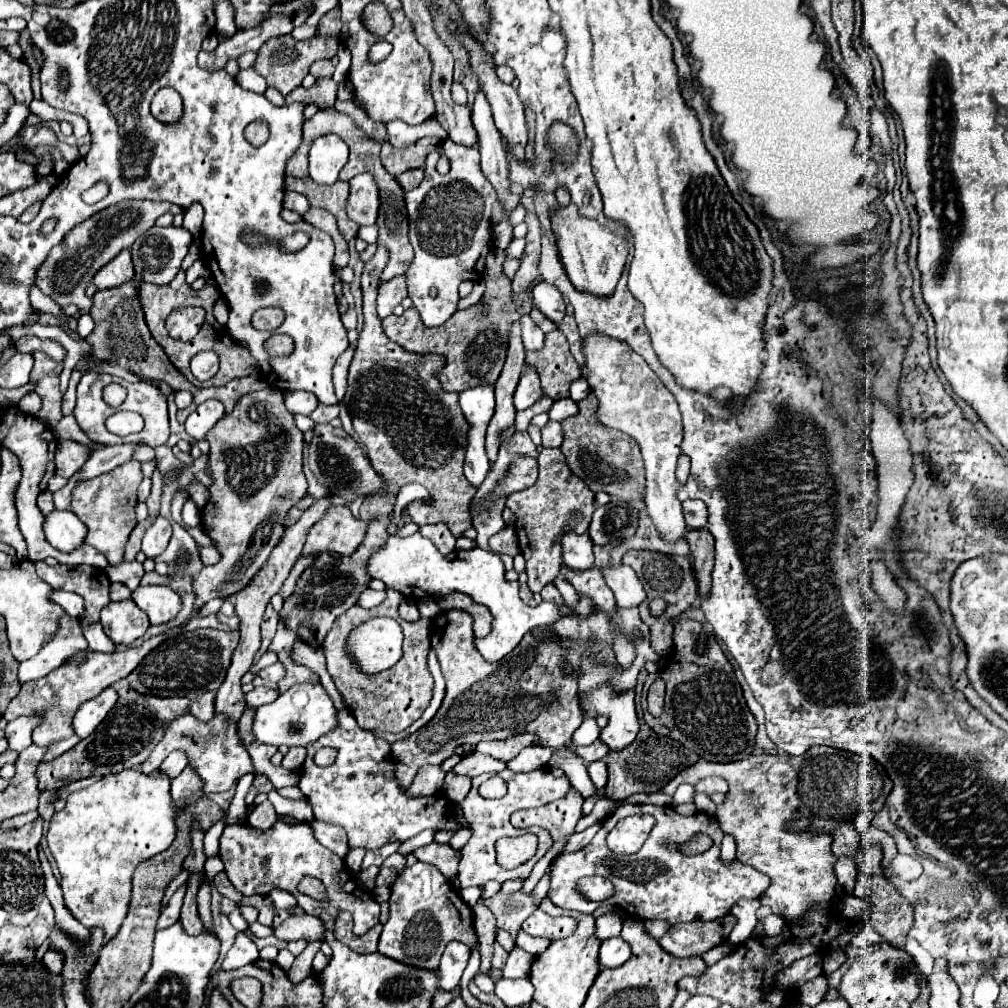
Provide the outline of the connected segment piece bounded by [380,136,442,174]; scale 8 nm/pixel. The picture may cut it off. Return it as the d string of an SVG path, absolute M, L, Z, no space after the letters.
M436 136L422 138L408 148L394 148L388 142L384 142L380 160L382 160L382 166L390 170L390 174L402 174L412 168L422 168L426 156L430 152L434 152L436 148L440 148L440 144L442 144L442 140Z

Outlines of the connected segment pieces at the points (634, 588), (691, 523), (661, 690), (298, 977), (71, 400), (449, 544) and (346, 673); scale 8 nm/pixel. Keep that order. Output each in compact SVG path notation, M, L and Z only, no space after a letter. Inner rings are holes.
M624 564L604 566L600 572L602 572L606 586L614 592L616 606L630 608L630 606L638 606L644 600L646 596L644 586L630 566L624 566Z
M684 500L682 502L682 510L684 510L684 522L688 526L688 530L702 530L706 526L706 504L700 500Z
M654 680L654 684L648 690L648 711L654 716L659 716L664 710L665 682Z
M310 942L308 948L306 948L300 956L296 956L292 968L288 970L288 980L290 980L292 984L300 984L304 978L310 976L310 970L312 970L312 958L314 958L316 952L320 950L320 944L322 944L322 942Z
M72 372L70 376L70 382L68 382L68 390L64 392L64 398L62 398L62 412L64 416L70 416L74 412L74 404L76 404L76 386L80 382L80 372Z
M442 522L440 524L420 526L420 534L426 536L426 538L430 538L442 554L449 554L456 550L457 539L452 536L452 532L448 530L448 526L444 526Z
M387 589L386 591L387 597L376 608L364 610L364 608L354 604L340 618L336 618L332 630L324 638L322 648L324 648L324 654L326 654L328 674L332 676L338 692L342 694L348 710L354 714L358 724L362 728L380 730L380 732L402 732L402 730L406 730L412 722L416 722L422 716L422 712L428 708L428 704L432 700L434 678L432 678L432 674L428 670L428 652L431 650L431 622L427 622L423 617L415 622L401 619L398 613L398 606L404 596L392 589ZM376 616L390 616L402 626L402 632L404 632L404 656L390 670L384 670L380 674L374 674L374 676L366 676L366 674L358 672L354 668L354 664L348 660L348 656L344 652L344 642L346 642L346 636L350 634L350 630L354 626L358 626L364 620L376 618Z

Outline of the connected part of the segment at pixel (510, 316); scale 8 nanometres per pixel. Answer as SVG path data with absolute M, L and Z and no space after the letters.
M492 248L492 252L486 258L484 268L484 280L486 290L482 300L468 308L458 310L448 322L436 328L424 326L420 320L420 314L416 308L406 310L402 316L388 316L382 322L384 334L402 346L408 352L414 354L442 354L446 364L440 372L436 372L436 378L440 380L442 388L446 392L464 392L478 384L494 384L496 378L502 372L506 350L508 350L508 330L512 322L516 322L522 314L530 314L532 300L530 294L514 296L510 290L510 280L502 274L502 264L506 260L506 254L500 252L500 248Z

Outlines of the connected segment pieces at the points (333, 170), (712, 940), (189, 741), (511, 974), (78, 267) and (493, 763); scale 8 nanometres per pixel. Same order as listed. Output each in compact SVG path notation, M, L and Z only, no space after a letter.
M337 135L317 138L310 148L310 178L318 184L334 184L348 157L348 146Z
M726 914L724 918L716 918L712 922L670 926L658 944L674 956L700 956L706 950L726 942L734 926L736 918L732 914Z
M184 712L180 718L174 718L168 726L166 726L166 734L164 738L156 744L156 748L152 750L152 754L146 758L146 762L142 762L140 772L144 774L152 774L160 768L162 760L174 752L174 750L182 750L188 756L188 764L192 766L194 774L200 776L202 780L202 794L214 794L214 792L224 792L230 790L244 774L252 774L254 766L252 766L252 758L246 752L240 736L238 736L238 728L236 722L228 722L226 714L214 714L210 722L202 722L198 720L194 714Z
M516 946L514 952L508 956L508 962L502 970L502 976L504 978L526 978L532 960L534 960L532 954L528 954L528 952L524 952L522 948Z
M128 200L92 214L92 218L80 222L80 226L74 226L64 236L64 242L60 242L60 246L50 250L48 258L36 272L36 286L58 306L74 304L78 306L78 314L88 314L92 308L92 300L84 294L84 288L88 286L88 282L92 282L94 274L120 250L130 248L138 236L142 236L150 226L154 226L158 216L168 212L168 208L168 202Z
M472 752L470 756L462 758L460 764L454 766L454 772L456 774L466 774L470 778L482 774L482 772L500 772L506 768L506 762L504 760L498 760L498 758L492 758L488 754L480 754L480 752Z

